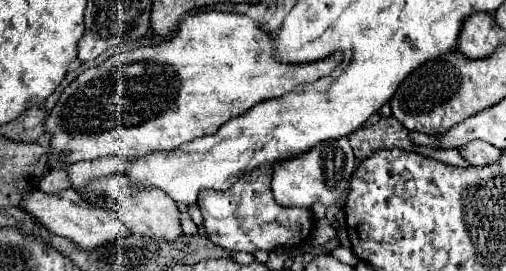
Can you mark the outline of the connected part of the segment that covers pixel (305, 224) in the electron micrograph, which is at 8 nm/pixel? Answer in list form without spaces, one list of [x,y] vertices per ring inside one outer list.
[[[255,169],[239,179],[227,193],[199,193],[199,209],[209,241],[229,251],[255,253],[259,249],[273,251],[279,247],[299,247],[309,239],[313,227],[313,213],[309,209],[283,209],[271,193],[273,169]]]

